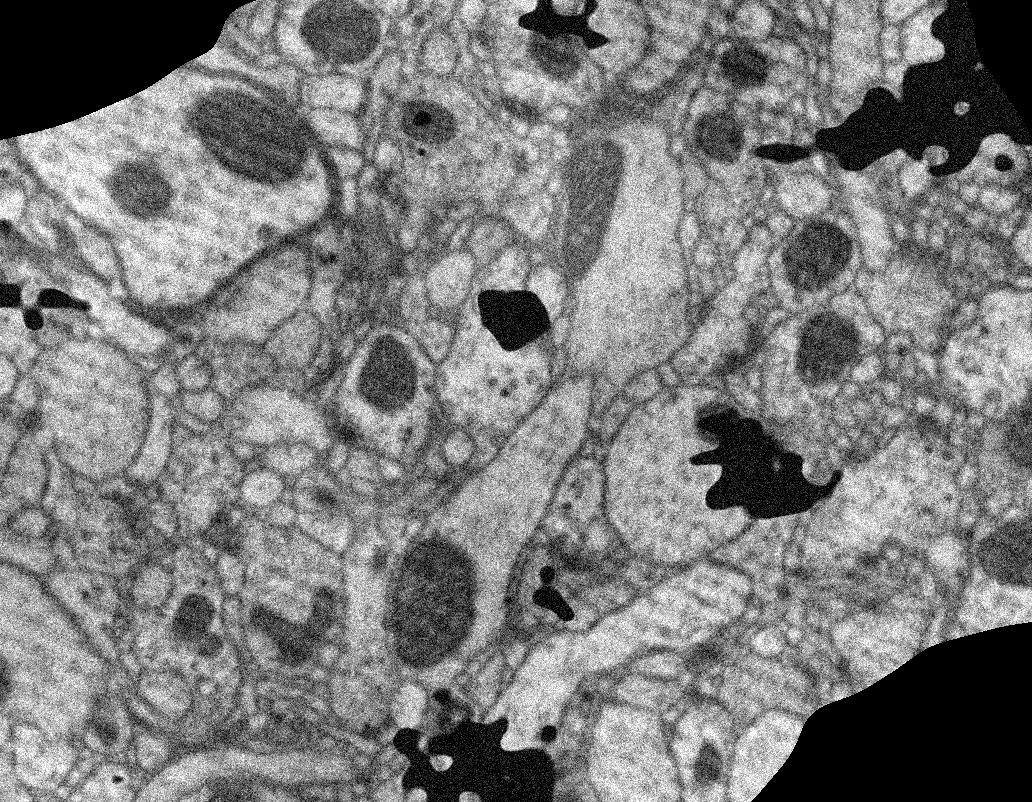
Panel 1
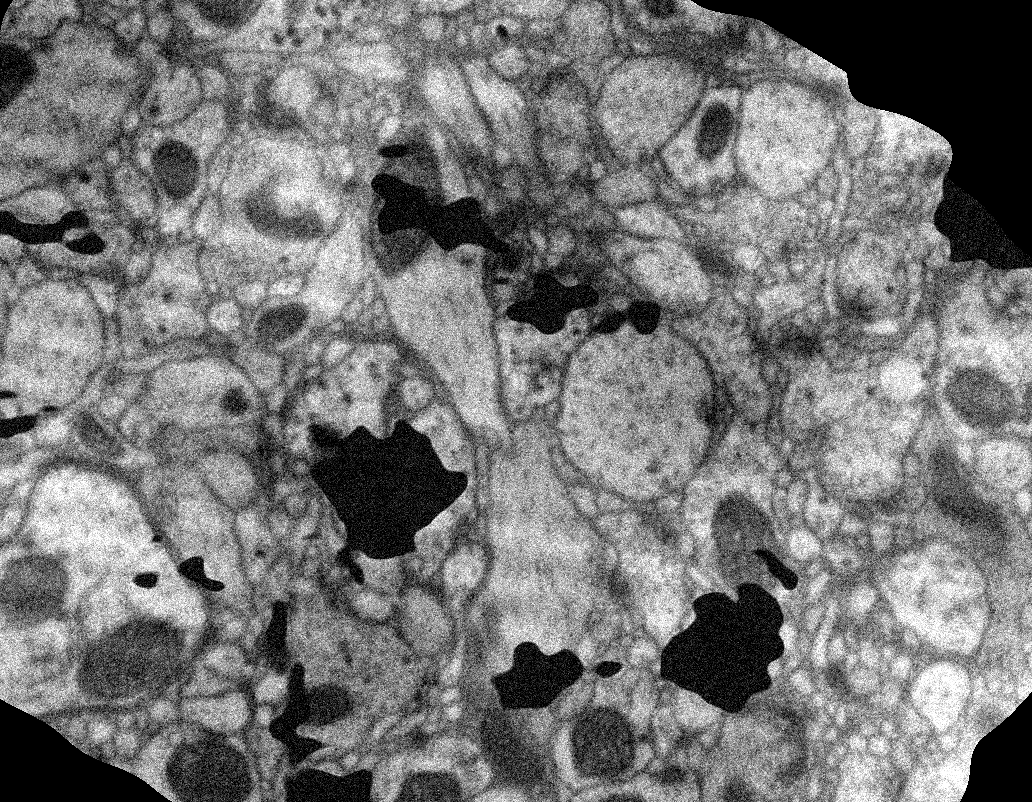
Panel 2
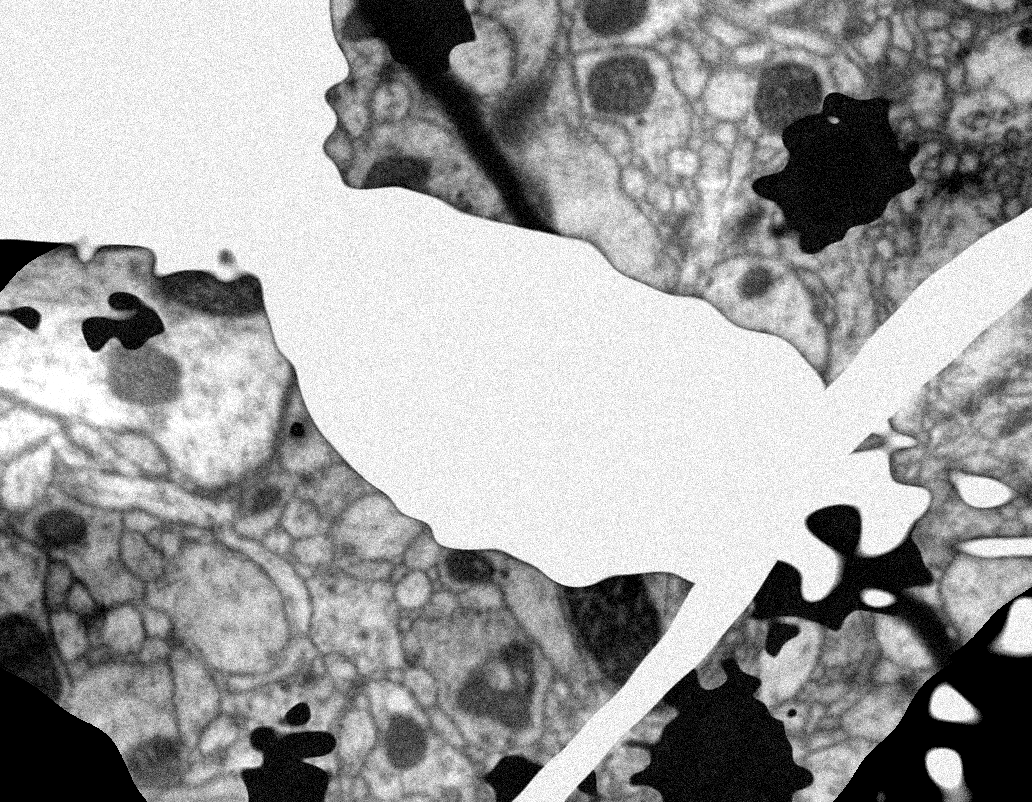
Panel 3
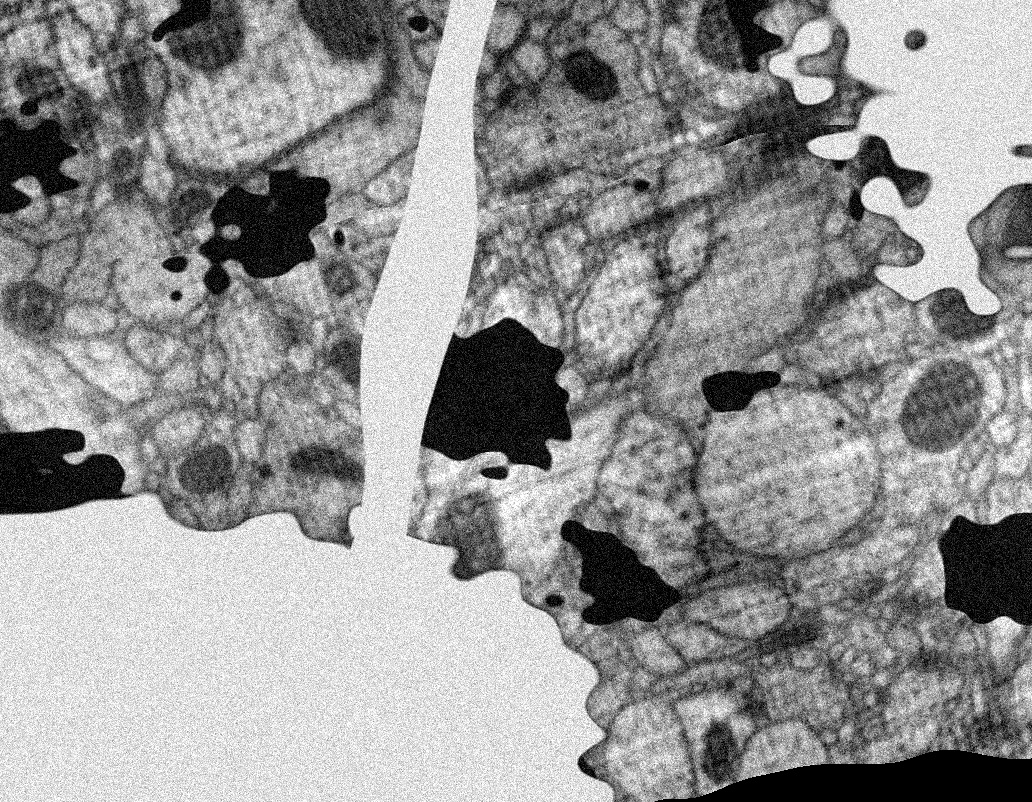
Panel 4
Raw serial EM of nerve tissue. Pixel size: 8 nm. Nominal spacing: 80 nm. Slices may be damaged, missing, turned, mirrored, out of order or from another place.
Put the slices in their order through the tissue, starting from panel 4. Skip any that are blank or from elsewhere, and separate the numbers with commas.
4, 2, 3, 1

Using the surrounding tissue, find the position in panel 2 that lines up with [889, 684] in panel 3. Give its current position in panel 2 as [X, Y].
[597, 58]

